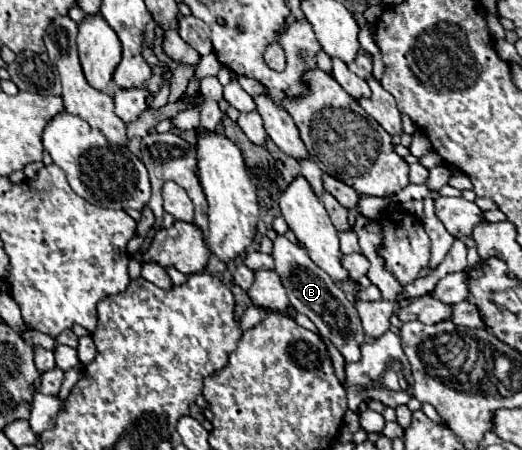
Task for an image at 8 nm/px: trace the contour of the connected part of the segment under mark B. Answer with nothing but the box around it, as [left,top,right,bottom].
[272,235,366,363]

